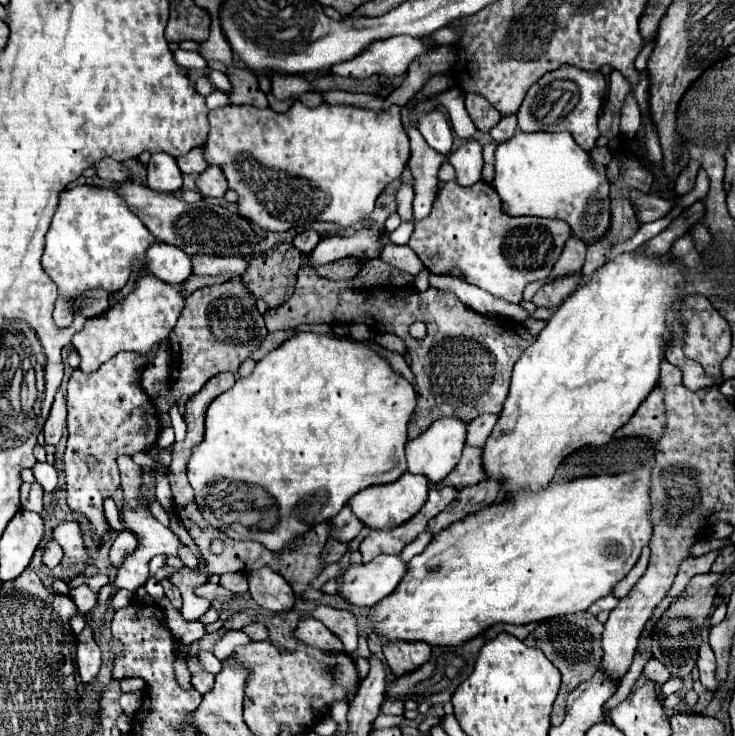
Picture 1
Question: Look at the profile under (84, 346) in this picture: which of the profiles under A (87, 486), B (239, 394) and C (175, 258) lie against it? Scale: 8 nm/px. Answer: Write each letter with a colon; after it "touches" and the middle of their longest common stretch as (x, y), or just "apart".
A: touches (109, 359)
B: apart
C: touches (160, 279)

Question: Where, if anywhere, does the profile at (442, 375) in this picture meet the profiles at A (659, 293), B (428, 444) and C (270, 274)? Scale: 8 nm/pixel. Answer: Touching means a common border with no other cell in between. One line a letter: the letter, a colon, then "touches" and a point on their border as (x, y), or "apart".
A: touches (511, 374)
B: touches (438, 419)
C: touches (292, 293)

